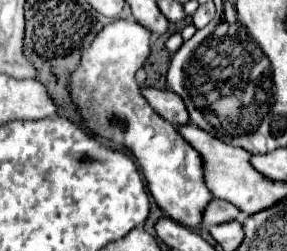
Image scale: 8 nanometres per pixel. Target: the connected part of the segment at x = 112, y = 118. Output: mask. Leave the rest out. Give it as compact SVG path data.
M133 17L107 25L95 37L93 45L83 53L81 65L71 77L71 95L81 117L95 135L125 145L139 159L149 193L157 201L159 209L189 229L201 229L203 209L213 199L205 185L201 155L179 135L171 123L149 107L135 81L135 71L151 53L151 35L153 33Z

